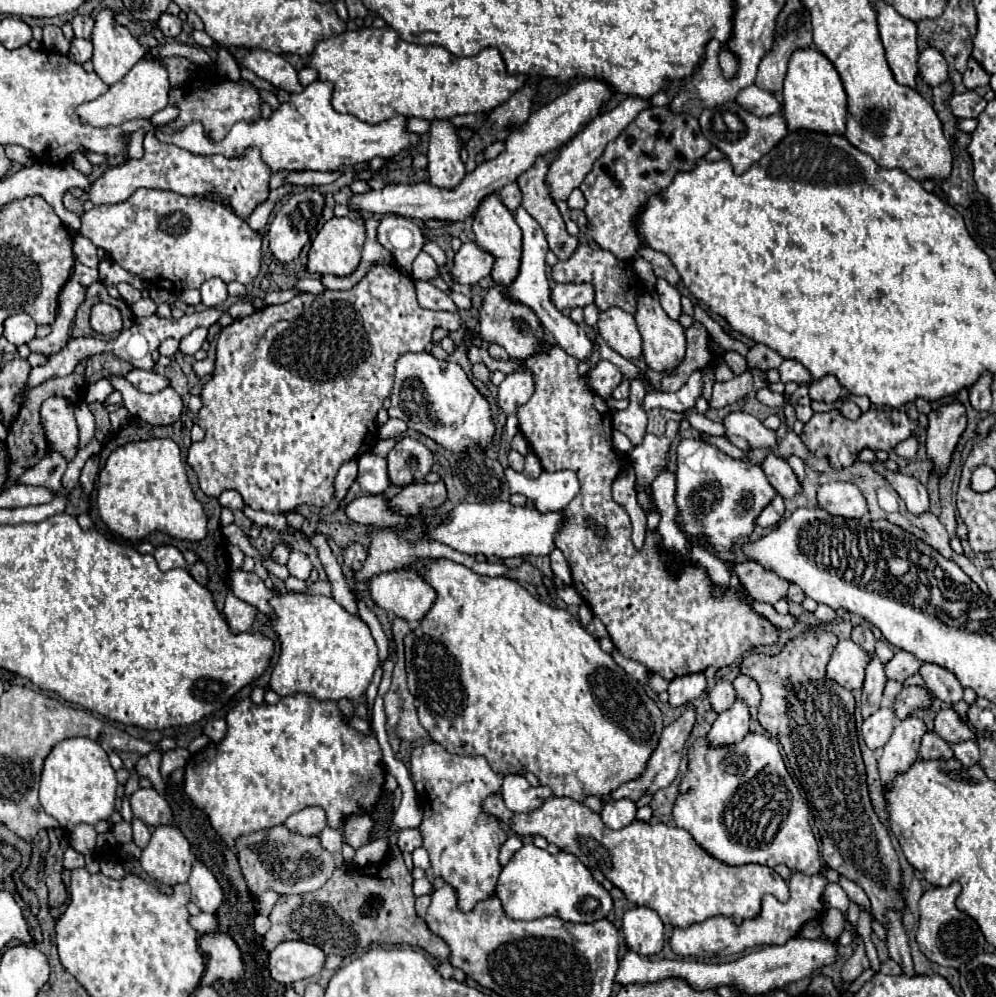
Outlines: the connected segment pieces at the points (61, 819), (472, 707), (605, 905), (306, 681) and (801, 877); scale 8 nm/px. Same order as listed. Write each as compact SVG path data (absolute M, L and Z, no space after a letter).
M67 738L67 740L55 744L43 762L39 800L41 800L41 806L45 808L45 812L49 816L53 816L61 828L73 830L81 822L97 824L99 820L107 820L111 816L111 812L115 810L115 788L117 788L117 778L115 778L115 770L111 768L111 764L107 760L107 752L89 738Z
M433 560L421 570L421 576L431 584L431 588L437 592L437 600L433 602L427 616L421 618L419 626L413 630L413 640L427 640L427 642L413 642L405 638L405 664L407 664L407 684L411 694L417 698L417 712L421 726L429 732L429 736L443 744L453 754L465 754L465 756L485 756L493 772L507 776L507 774L525 774L533 772L541 784L549 786L555 796L571 798L577 802L583 802L587 796L599 796L605 800L613 790L617 790L621 784L639 778L645 770L645 764L649 756L653 754L661 730L661 710L657 704L645 694L645 688L641 682L633 680L613 658L611 654L605 654L599 646L599 640L593 638L581 624L575 620L567 610L551 608L549 604L533 598L529 590L525 590L517 580L511 578L491 578L475 574L473 570L451 562L451 560Z
M525 844L507 866L503 866L497 892L503 910L513 920L537 920L545 916L555 916L565 922L591 924L607 918L613 910L611 894L591 876L589 868L567 852L557 852L555 856L533 844Z
M287 592L271 598L273 616L269 618L269 626L275 630L281 642L281 654L277 664L273 666L269 688L277 692L279 696L289 696L293 692L307 692L319 700L357 700L365 694L375 668L379 666L377 656L377 644L367 628L367 624L349 614L345 608L341 608L333 598L325 596L309 596L299 592Z
M821 866L821 870L813 876L793 872L791 880L789 880L791 898L787 902L779 902L775 896L765 894L761 912L757 914L757 918L749 918L749 920L743 920L737 924L731 916L713 916L713 918L707 918L705 922L691 924L687 928L675 928L671 942L669 942L671 950L679 956L707 958L707 956L739 954L745 948L755 948L761 944L785 944L789 938L795 938L807 922L823 918L825 906L823 906L821 898L829 884L829 880L825 878L825 868L827 866Z

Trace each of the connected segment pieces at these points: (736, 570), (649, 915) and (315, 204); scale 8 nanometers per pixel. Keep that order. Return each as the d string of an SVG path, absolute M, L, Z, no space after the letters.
M743 562L735 564L731 568L731 574L735 574L745 588L747 596L755 602L769 602L775 604L779 598L785 598L789 582L779 578L775 572L763 570L761 564L757 562Z
M647 906L633 908L623 916L623 934L629 950L641 956L659 954L665 944L665 928L659 914Z
M307 188L299 190L293 194L273 216L269 224L269 246L273 256L279 262L291 262L299 256L301 248L311 240L311 228L317 226L319 218L323 216L323 206L325 206L325 194L321 194L317 188Z

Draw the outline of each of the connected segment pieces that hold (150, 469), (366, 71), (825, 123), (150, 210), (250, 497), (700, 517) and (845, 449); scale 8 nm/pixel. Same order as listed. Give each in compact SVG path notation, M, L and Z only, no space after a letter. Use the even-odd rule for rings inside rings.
M169 438L131 442L117 448L99 474L97 508L109 530L127 540L143 540L151 532L163 532L177 540L199 542L207 534L207 518L187 482L181 450Z
M389 26L349 30L319 40L307 66L317 70L319 80L333 84L331 104L339 114L353 114L367 124L379 124L393 116L405 116L405 118L415 116L433 122L437 118L447 120L459 114L491 112L517 92L517 78L507 74L505 62L497 48L485 48L471 58L457 58L443 46L409 44Z
M797 50L789 60L783 82L783 116L789 130L823 130L823 134L843 134L847 122L847 94L835 66L817 50Z
M139 188L129 200L115 206L93 206L81 216L81 236L89 238L97 248L105 250L111 260L121 268L141 276L153 286L179 294L187 288L201 288L207 278L221 278L225 284L237 280L251 284L261 270L261 236L247 226L247 222L235 216L225 204L199 198L181 196L165 190Z
M389 262L389 264L373 264L369 268L369 272L351 290L325 290L317 296L315 294L299 294L285 304L263 306L261 310L255 310L253 316L245 316L241 320L235 320L227 328L223 328L219 334L219 340L217 340L215 372L213 372L213 378L203 386L203 392L201 392L203 408L197 414L197 424L205 430L205 438L201 442L191 444L189 458L187 458L189 466L199 476L201 490L213 498L219 498L219 494L223 490L237 490L243 496L243 502L247 506L251 506L253 510L265 510L265 512L273 512L273 514L287 514L303 504L307 504L307 506L329 504L333 490L335 490L333 484L335 484L335 476L337 476L339 468L345 462L353 460L353 456L361 456L361 454L369 452L379 440L379 428L375 424L375 414L381 408L383 400L391 394L397 358L407 352L425 352L427 344L431 342L431 332L437 326L439 328L447 326L449 332L455 332L461 326L461 316L421 308L417 302L413 278L407 276L395 262Z
M681 440L677 446L677 506L679 526L687 536L705 536L709 544L721 554L723 560L731 560L731 544L753 532L755 518L775 496L775 488L767 482L761 466L753 466L723 454L719 448L701 440ZM707 488L713 492L713 500L707 502L699 492Z
M871 408L865 414L861 414L859 420L849 420L841 412L831 410L825 414L815 414L807 424L801 434L803 442L807 444L809 450L815 452L817 446L825 446L829 450L829 460L835 468L849 466L855 460L855 452L861 448L871 448L871 450L893 450L899 442L911 438L911 434L919 436L921 426L919 420L911 420L903 410L895 408Z

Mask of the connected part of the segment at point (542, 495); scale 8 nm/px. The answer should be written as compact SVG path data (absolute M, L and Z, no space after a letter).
M507 466L505 478L509 482L511 494L515 492L525 494L529 500L533 500L539 512L563 510L579 494L577 476L571 470L559 470L559 472L543 470L539 478L529 480L523 474L515 472L511 466Z

